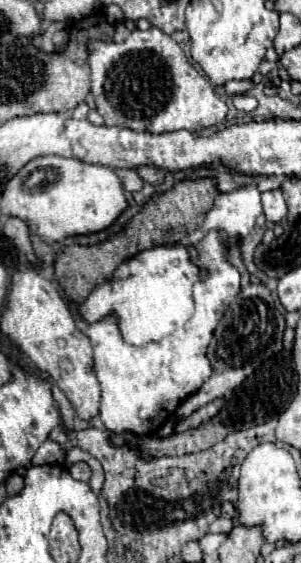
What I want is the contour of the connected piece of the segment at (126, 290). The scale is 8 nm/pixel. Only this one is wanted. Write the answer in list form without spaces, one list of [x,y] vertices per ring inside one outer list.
[[[185,245],[175,247],[157,247],[131,257],[121,263],[113,273],[113,281],[97,285],[97,289],[87,297],[79,307],[79,313],[85,321],[97,323],[107,315],[119,319],[119,329],[123,341],[129,345],[145,345],[159,341],[185,325],[193,315],[193,283],[205,275],[205,269],[199,269],[193,263]]]

